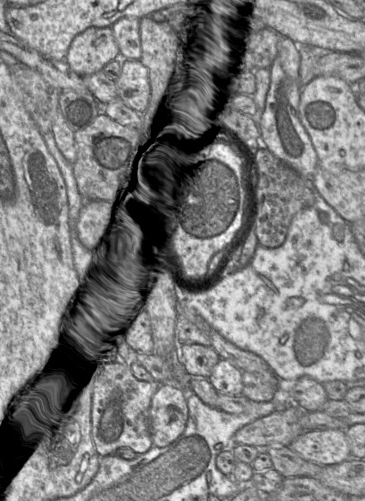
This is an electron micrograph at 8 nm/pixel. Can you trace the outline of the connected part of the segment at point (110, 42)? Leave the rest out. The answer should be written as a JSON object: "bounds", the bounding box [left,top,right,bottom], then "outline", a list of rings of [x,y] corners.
{"bounds":[65,27,119,76],"outline":[[[89,27],[72,40],[65,61],[74,72],[85,76],[101,71],[119,53],[111,27]]]}

